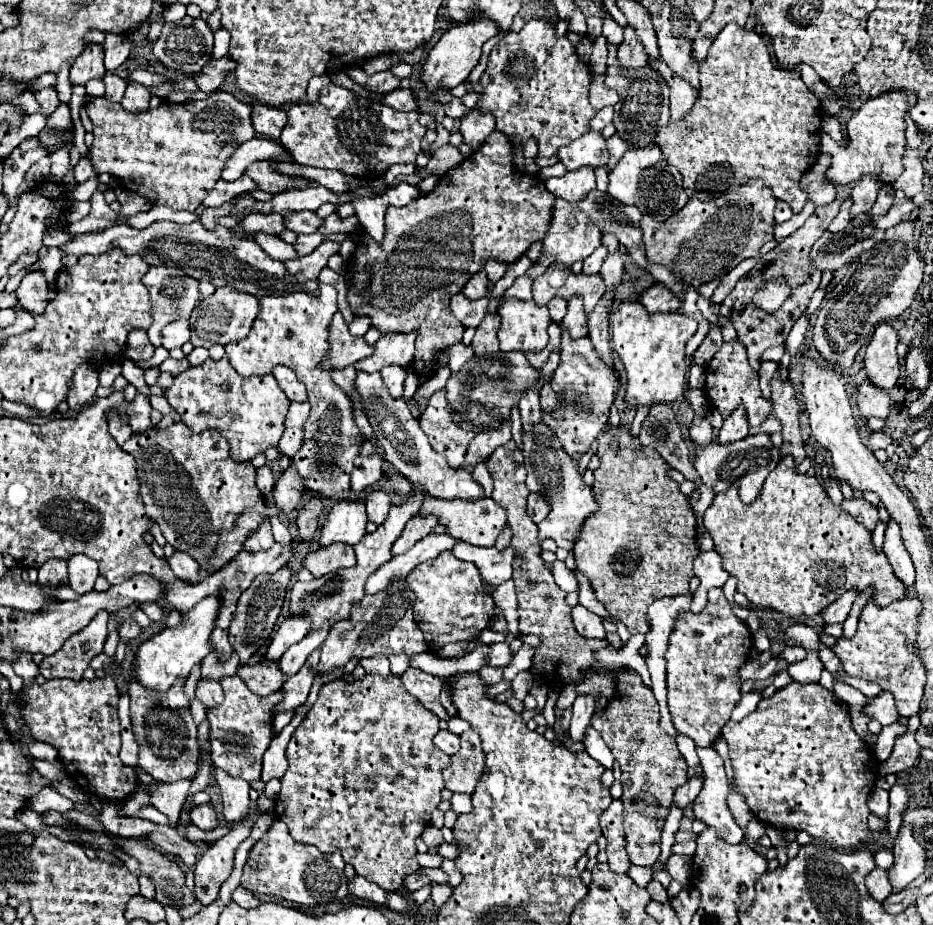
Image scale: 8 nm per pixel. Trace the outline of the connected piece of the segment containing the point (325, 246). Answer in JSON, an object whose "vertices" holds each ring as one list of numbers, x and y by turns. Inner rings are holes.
{"vertices":[[323,241,313,253,301,257,301,259,291,259,287,261,285,267,287,271,299,281,299,283,307,283,307,281,317,281,319,271,327,265,327,259,337,253,337,243,335,241]]}

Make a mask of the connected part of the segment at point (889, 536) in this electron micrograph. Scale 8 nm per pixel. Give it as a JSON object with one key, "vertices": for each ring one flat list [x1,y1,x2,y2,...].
{"vertices":[[889,521,887,529,885,529,883,553,887,555,897,579,903,581,905,587,911,587,915,583,915,569,913,569,913,561,905,549,903,541,901,541,901,531,895,521]]}

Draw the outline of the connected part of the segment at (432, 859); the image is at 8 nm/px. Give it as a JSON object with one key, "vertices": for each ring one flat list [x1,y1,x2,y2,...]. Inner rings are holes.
{"vertices":[[417,853,415,861,421,867,439,867,441,865,441,857,439,855,429,855,429,853]]}

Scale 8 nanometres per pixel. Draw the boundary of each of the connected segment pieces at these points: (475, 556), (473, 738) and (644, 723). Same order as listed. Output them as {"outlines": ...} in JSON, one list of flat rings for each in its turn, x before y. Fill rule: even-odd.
{"outlines":[[[457,541,455,547,451,549,457,559,461,561,473,561,483,577,485,589,493,589,499,583,511,579,511,559,513,559,513,549,507,547,503,553,497,551,495,547,475,547,463,541]],[[469,729,461,735,461,749,451,757,451,763,441,771,445,787,457,793,473,793,483,775,485,759,479,735]],[[513,441,507,445,499,447,491,457,489,457,489,469,495,481,493,489,493,501,499,503,507,511,507,525,513,531,511,537,511,547,515,549,515,559,513,559,513,583,517,589,517,599,519,599,519,633,533,633,541,639,541,645,535,647,533,655,533,667,541,671,543,683,559,689,563,687,561,683,553,679,573,679,575,683,575,693,577,695,591,695,595,699,595,713,591,719,591,727,599,731,607,747,611,749,615,761,621,767,621,785,623,785,623,807,625,807,625,849,633,865,643,865,651,867,657,861,659,855,659,841,661,841,661,827,665,823,665,817,669,813,669,807,673,803,673,793,679,785,687,783,689,779,689,767,683,759,683,755,677,749,677,743,659,729,659,705,653,697,651,687,647,687,641,679,639,673,635,673,629,667,619,667,619,669,607,669,599,665,597,651,603,647,611,647,607,639,585,639,577,633,571,621,571,607,565,603,565,591,553,581,553,573,545,567,541,559,541,539,537,533,537,525,529,519,527,515,527,497,529,489,525,487,525,467,523,467,523,455,517,449]]]}

